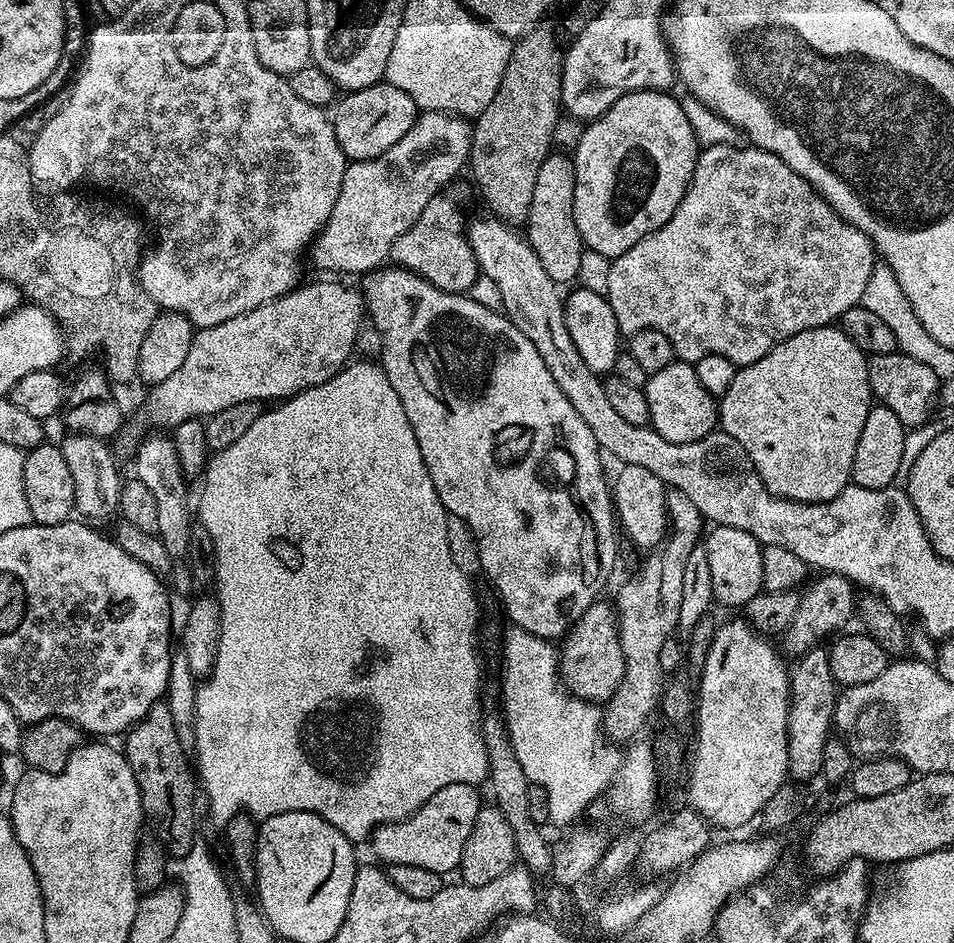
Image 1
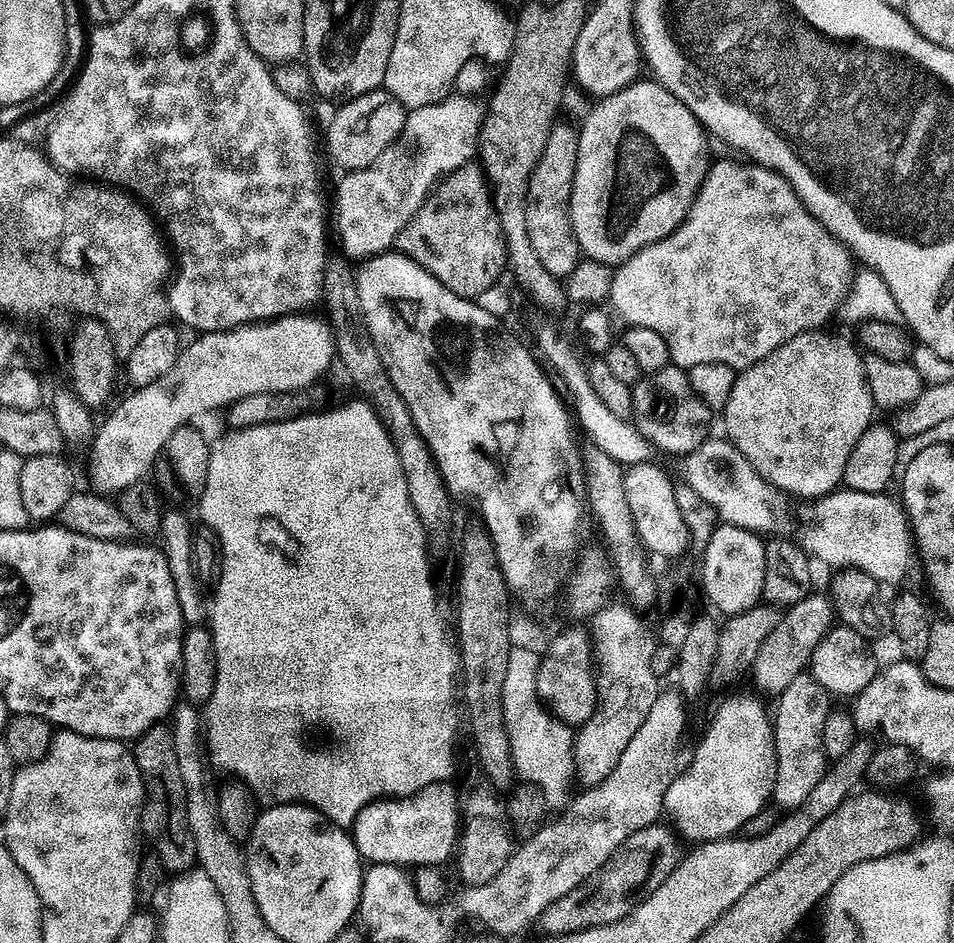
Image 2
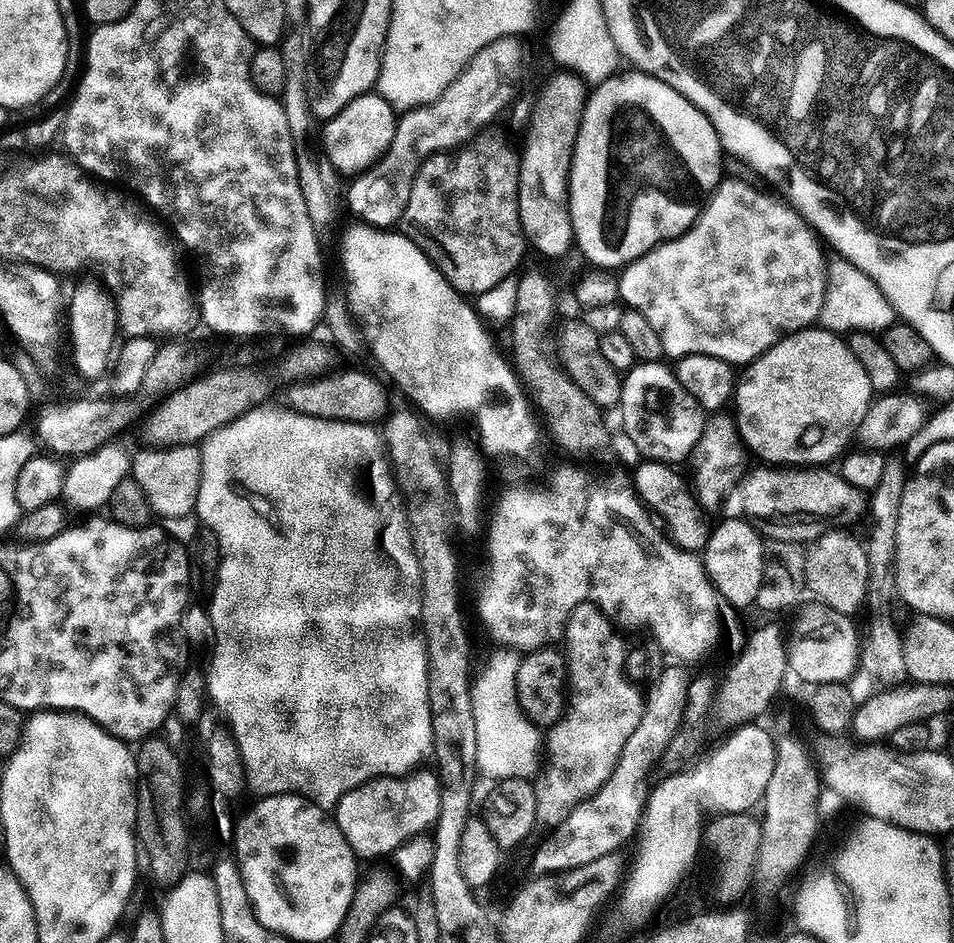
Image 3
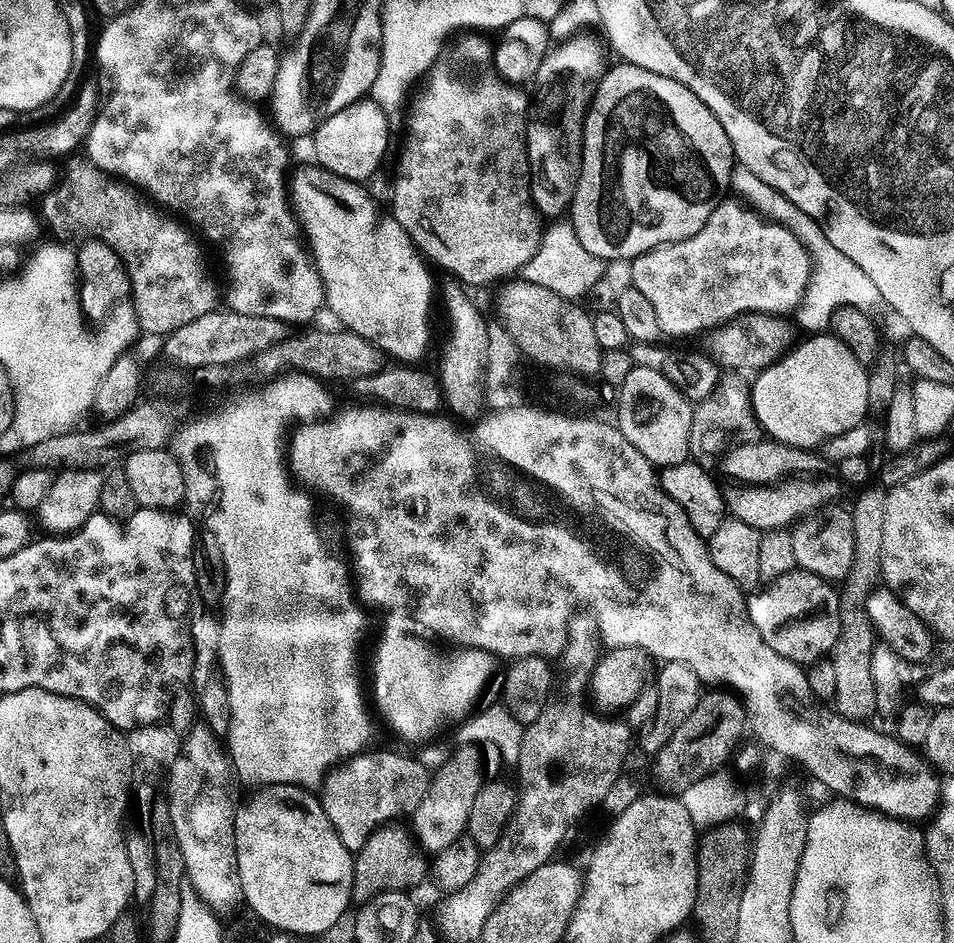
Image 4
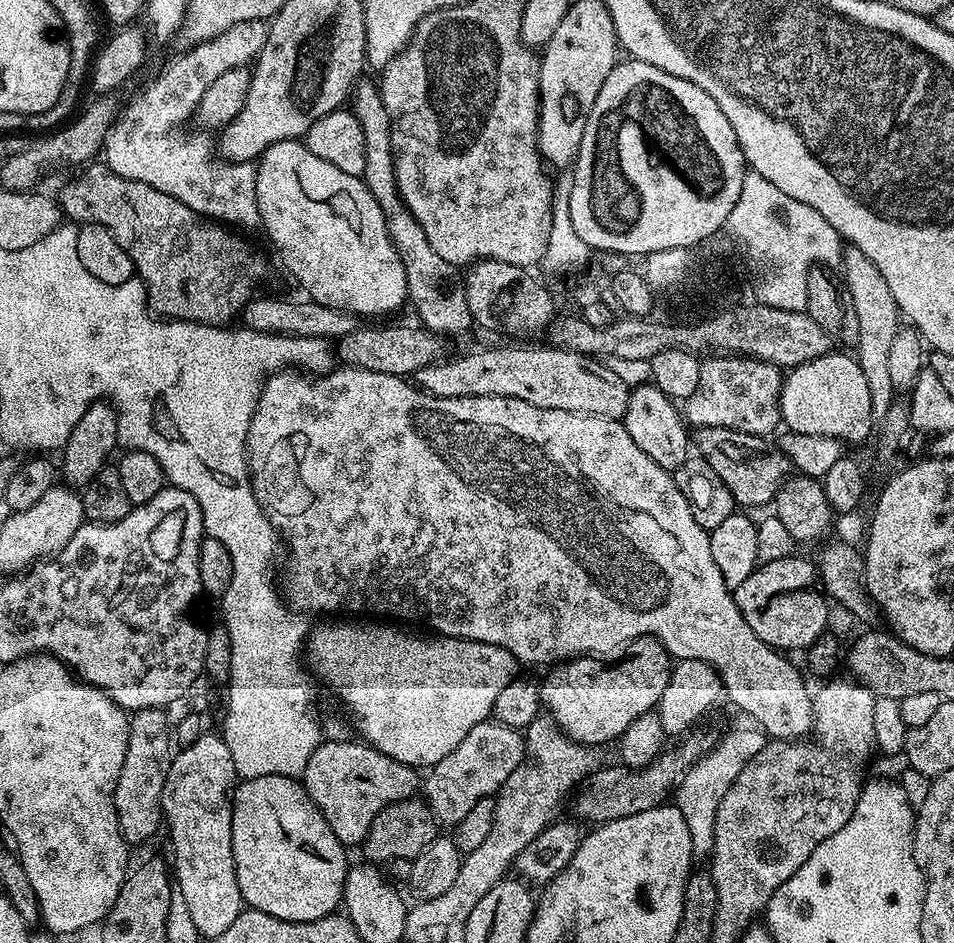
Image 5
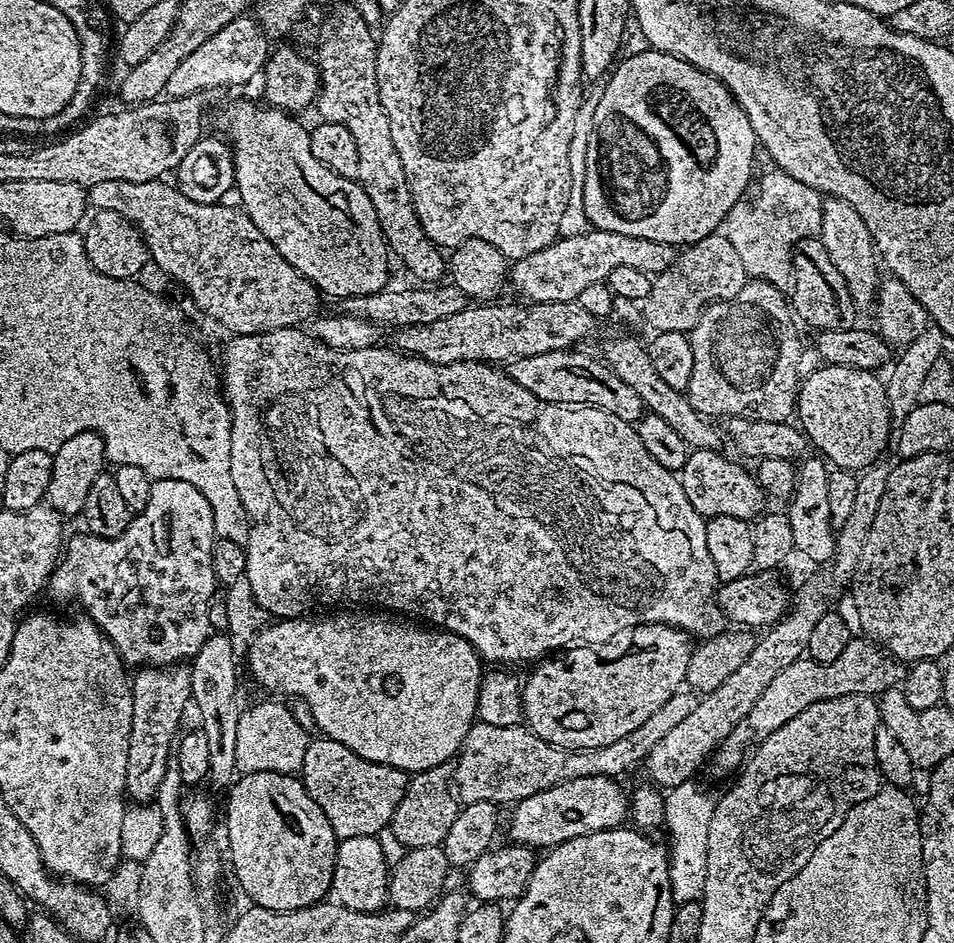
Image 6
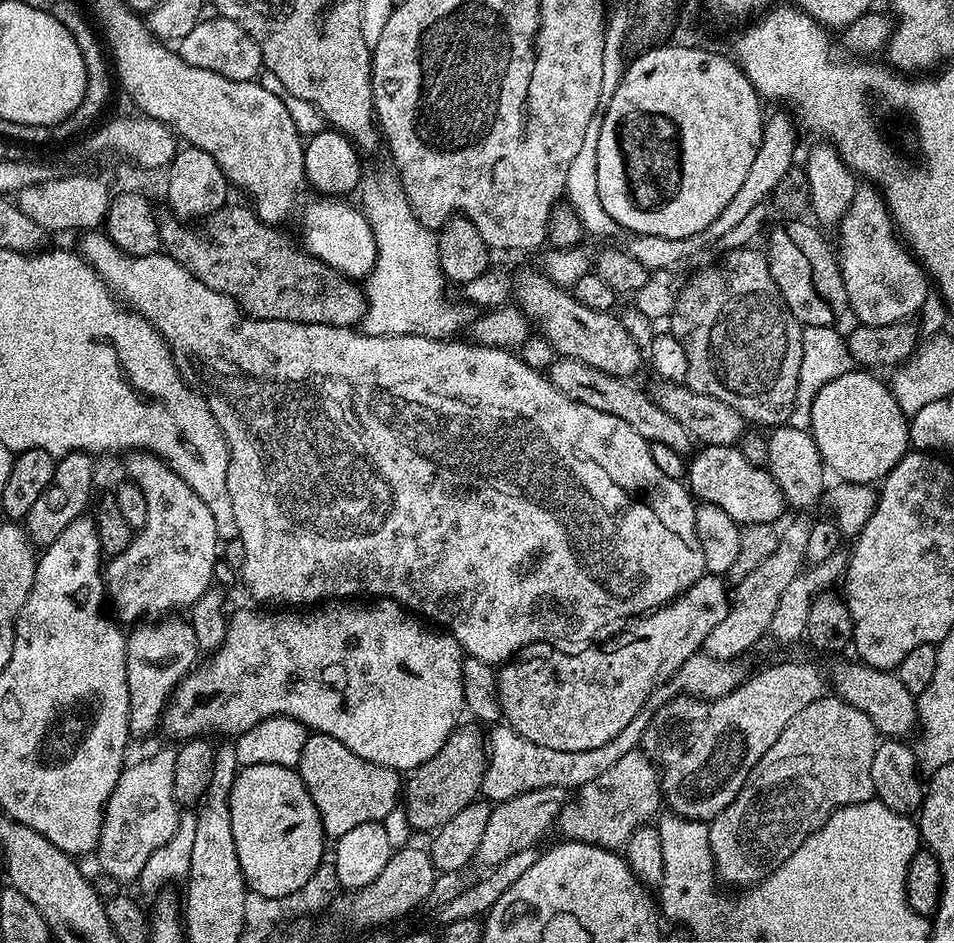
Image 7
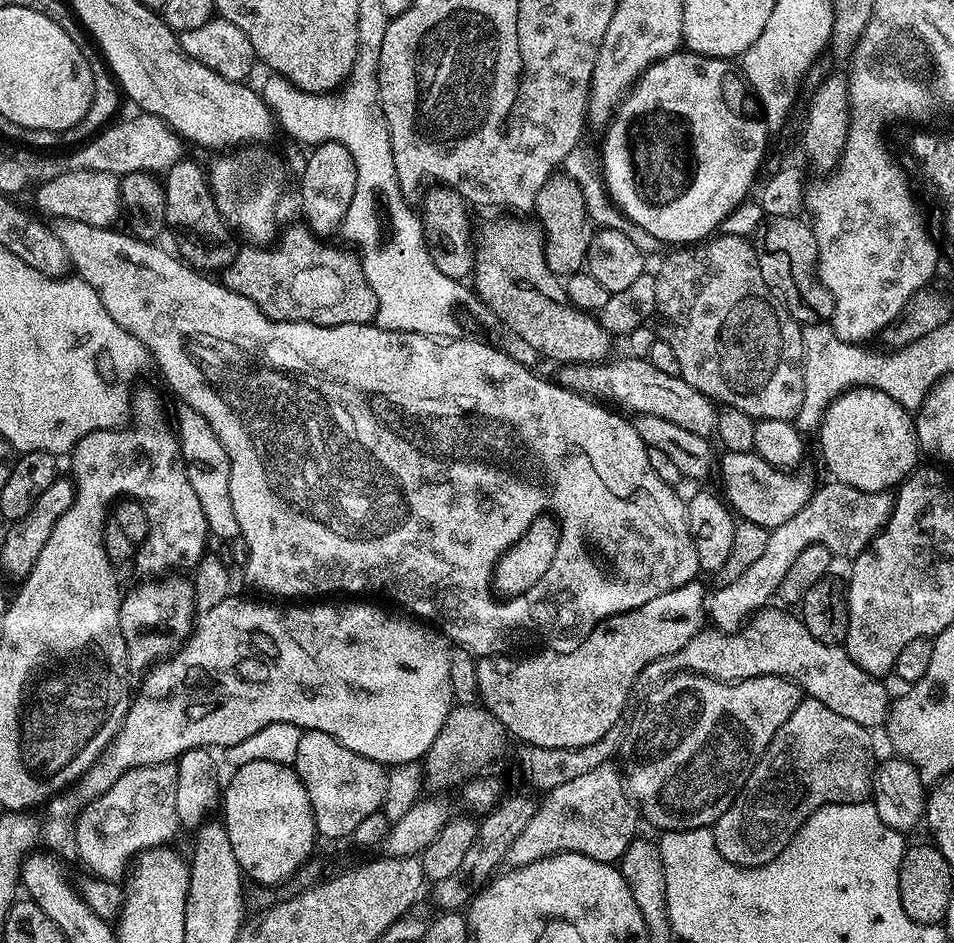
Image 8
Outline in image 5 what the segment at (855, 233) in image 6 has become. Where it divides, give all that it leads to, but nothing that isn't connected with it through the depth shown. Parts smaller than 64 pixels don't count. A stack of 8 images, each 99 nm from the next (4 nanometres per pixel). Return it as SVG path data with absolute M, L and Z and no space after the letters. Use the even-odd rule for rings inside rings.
M845 247L842 252L843 268L842 283L854 302L854 311L858 313L858 342L854 345L854 355L862 366L862 374L866 374L872 419L881 422L898 394L894 382L890 382L890 346L894 346L896 333L902 327L900 308L894 302L894 294L890 294L890 286L886 286L886 278L878 274L878 268L870 262L870 258L866 258L866 254L862 254L862 250Z

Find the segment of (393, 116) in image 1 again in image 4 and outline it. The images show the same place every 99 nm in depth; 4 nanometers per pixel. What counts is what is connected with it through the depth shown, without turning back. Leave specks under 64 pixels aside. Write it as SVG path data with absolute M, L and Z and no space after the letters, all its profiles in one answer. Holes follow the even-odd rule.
M371 98L355 100L350 106L330 114L321 124L317 124L310 136L312 152L316 155L315 163L347 180L368 182L368 179L380 168L384 155L388 152L390 129L386 114L378 110Z

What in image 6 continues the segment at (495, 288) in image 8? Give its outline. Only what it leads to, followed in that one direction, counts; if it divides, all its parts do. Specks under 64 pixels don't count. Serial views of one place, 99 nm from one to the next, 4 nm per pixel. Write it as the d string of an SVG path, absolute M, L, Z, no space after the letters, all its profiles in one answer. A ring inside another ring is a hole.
M620 336L606 341L600 354L611 371L638 394L645 404L645 409L651 415L665 419L681 435L689 449L719 449L721 447L719 429L714 429L710 425L713 423L710 423L690 406L685 393L674 390L672 386L662 381L662 378L655 372L654 362L650 359L647 347L642 342L640 344L634 338Z

